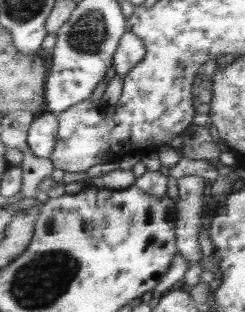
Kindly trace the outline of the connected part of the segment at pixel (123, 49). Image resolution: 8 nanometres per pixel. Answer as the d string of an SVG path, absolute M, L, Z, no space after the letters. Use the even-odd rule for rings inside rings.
M128 32L121 41L121 46L115 57L115 68L117 74L123 80L129 76L131 70L139 63L145 60L148 53L148 46L143 37L137 35L136 32Z

